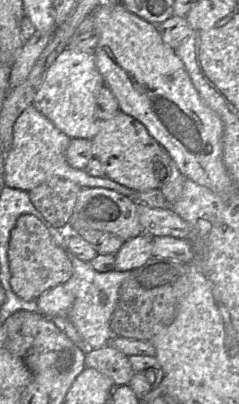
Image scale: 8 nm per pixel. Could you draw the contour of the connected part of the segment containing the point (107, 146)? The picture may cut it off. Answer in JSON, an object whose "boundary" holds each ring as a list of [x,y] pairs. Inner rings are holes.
{"boundary":[[[120,111],[109,119],[99,120],[91,141],[93,157],[102,163],[108,178],[136,192],[159,189],[167,184],[170,155],[132,116]]]}

